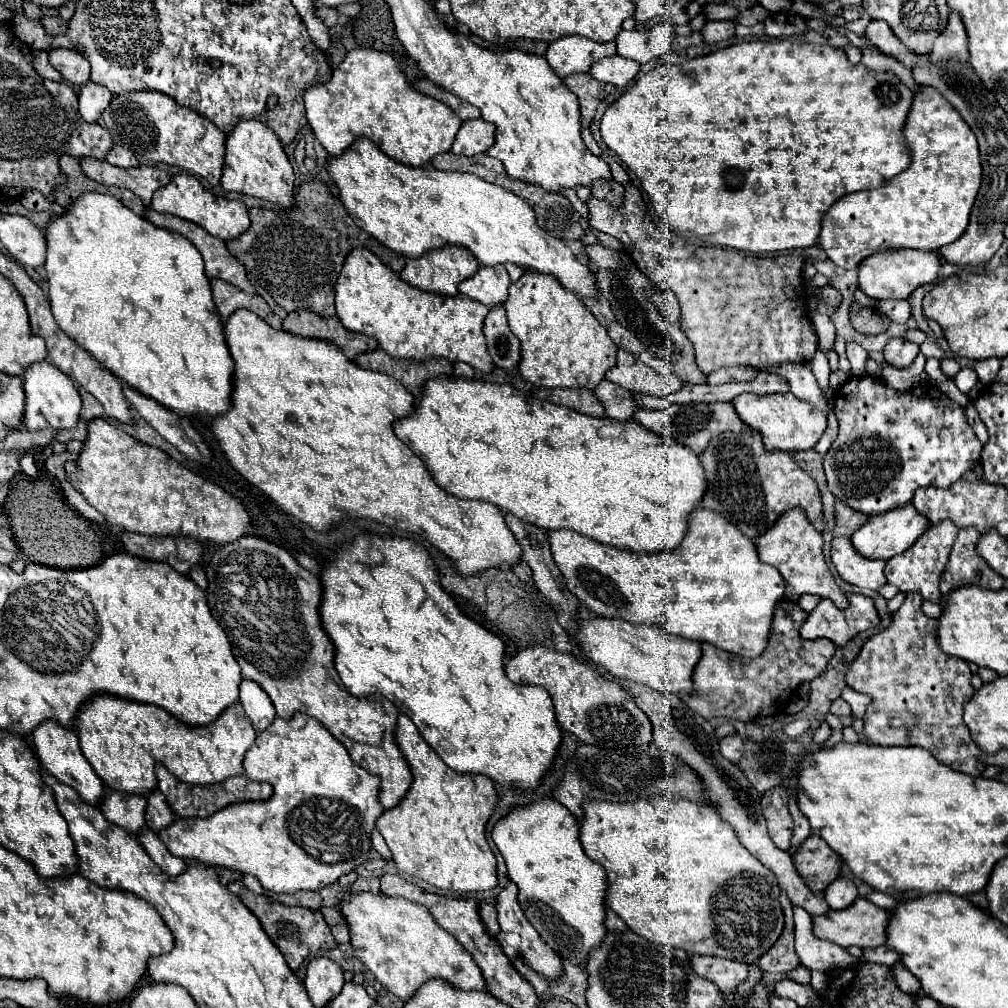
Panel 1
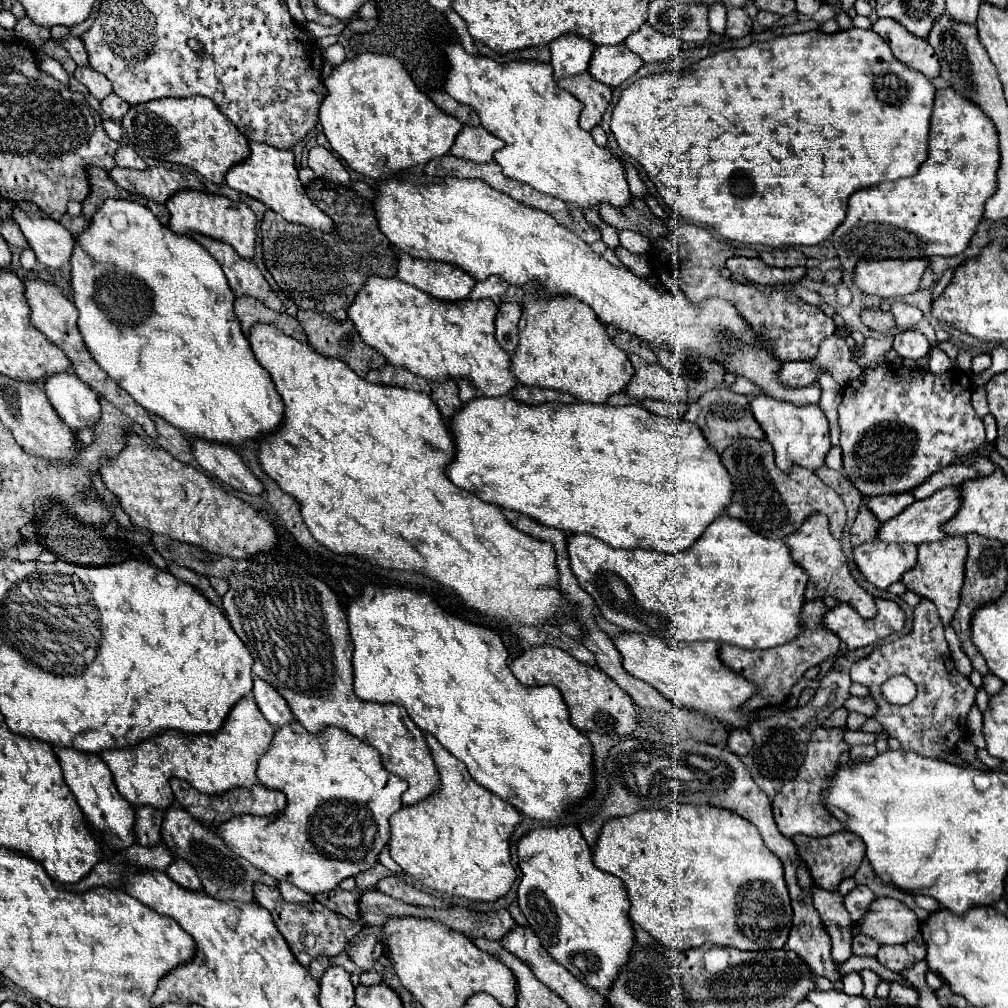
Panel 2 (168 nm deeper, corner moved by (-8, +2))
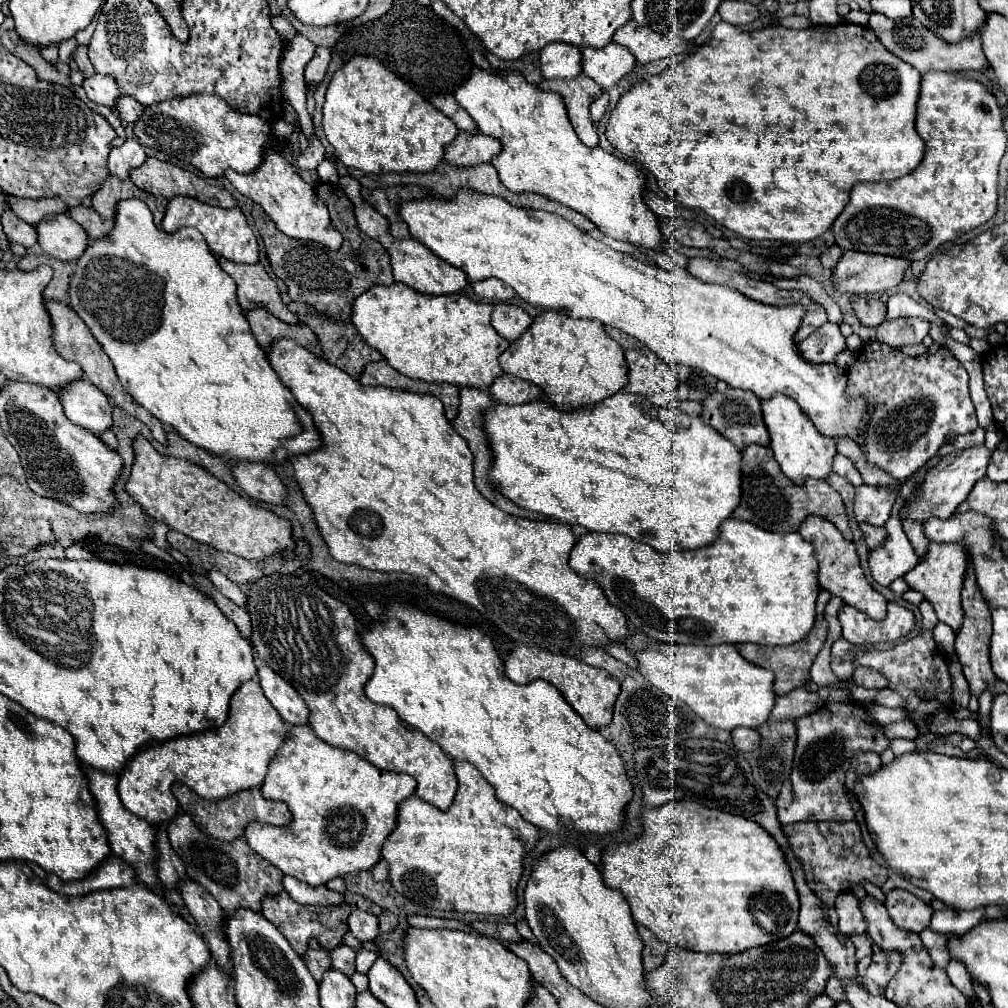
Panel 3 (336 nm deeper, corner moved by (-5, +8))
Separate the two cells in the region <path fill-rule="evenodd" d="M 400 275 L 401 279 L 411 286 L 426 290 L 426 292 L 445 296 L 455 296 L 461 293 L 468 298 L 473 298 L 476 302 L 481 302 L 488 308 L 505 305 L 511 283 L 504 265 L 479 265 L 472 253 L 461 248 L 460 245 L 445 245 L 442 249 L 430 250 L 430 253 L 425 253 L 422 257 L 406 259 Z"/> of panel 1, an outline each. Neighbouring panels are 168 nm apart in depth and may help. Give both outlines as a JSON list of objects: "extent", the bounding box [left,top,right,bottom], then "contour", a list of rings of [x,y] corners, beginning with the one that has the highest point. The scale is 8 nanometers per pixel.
[{"extent":[400,245,479,296],"contour":[[[445,245],[442,249],[430,250],[430,253],[425,253],[422,257],[406,259],[400,275],[401,279],[411,286],[426,290],[426,292],[455,296],[458,294],[460,282],[470,278],[479,270],[479,267],[479,262],[467,249],[461,248],[460,245]]]},{"extent":[458,265,511,308],"contour":[[[504,265],[483,266],[470,278],[460,282],[458,293],[488,308],[505,305],[511,280]]]}]

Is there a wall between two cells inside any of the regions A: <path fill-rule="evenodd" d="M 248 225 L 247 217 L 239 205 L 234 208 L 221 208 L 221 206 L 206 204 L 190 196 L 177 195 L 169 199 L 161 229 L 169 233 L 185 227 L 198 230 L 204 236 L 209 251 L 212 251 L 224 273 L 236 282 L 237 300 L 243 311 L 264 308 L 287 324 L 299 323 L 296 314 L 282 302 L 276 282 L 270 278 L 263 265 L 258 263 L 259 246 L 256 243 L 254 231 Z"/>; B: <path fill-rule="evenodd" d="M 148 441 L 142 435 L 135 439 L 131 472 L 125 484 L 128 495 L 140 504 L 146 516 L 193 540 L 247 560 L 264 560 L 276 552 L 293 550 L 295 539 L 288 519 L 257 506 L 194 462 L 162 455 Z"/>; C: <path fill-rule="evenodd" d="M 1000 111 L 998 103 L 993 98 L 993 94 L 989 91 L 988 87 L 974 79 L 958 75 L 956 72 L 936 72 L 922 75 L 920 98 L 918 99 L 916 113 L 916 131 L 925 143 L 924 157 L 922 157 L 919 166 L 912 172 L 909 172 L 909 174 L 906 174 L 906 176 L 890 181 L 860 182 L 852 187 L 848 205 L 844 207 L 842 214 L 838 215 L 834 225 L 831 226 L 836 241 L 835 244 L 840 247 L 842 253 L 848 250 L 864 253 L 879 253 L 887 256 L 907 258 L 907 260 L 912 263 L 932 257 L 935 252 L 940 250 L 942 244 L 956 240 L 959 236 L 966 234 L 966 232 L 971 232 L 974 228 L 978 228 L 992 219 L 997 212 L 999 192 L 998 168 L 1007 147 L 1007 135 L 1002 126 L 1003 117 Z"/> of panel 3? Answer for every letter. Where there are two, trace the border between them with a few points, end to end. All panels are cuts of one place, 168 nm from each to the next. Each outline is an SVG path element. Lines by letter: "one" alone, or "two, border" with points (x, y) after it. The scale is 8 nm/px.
A: two, border (215, 256), (221, 255), (227, 259), (242, 263), (257, 263)
B: one
C: one

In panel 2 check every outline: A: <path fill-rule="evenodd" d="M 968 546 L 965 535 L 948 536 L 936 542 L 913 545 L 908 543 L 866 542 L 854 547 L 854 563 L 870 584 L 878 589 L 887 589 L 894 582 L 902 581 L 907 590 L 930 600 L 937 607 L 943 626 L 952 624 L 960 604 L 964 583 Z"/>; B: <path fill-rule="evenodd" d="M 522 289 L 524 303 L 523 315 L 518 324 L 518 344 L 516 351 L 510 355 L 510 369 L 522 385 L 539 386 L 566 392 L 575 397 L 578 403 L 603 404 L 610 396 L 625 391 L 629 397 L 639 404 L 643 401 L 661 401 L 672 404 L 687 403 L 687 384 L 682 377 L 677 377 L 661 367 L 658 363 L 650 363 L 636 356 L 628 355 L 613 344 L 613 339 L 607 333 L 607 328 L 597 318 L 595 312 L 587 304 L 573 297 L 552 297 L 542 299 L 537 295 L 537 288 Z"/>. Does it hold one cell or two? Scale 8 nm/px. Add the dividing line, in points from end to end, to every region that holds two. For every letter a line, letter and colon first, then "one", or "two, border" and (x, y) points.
A: two, border (918, 545), (915, 564), (901, 577), (902, 580)
B: two, border (628, 355), (627, 357), (633, 372), (626, 384), (625, 390)

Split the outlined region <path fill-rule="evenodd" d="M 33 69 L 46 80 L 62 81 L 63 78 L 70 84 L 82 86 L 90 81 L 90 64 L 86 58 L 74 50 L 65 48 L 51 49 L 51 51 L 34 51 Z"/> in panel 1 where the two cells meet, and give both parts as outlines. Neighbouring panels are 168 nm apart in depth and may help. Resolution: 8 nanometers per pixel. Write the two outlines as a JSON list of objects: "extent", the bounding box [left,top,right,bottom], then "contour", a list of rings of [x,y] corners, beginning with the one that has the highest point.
[{"extent":[48,48,90,86],"contour":[[[56,48],[48,51],[49,64],[70,84],[82,86],[90,81],[90,64],[74,50]]]},{"extent":[33,50,63,82],"contour":[[[41,50],[34,51],[33,53],[33,69],[35,69],[39,75],[41,75],[46,80],[56,82],[63,80],[63,75],[60,72],[57,72],[57,70],[55,70],[55,68],[49,64],[48,51]]]}]

